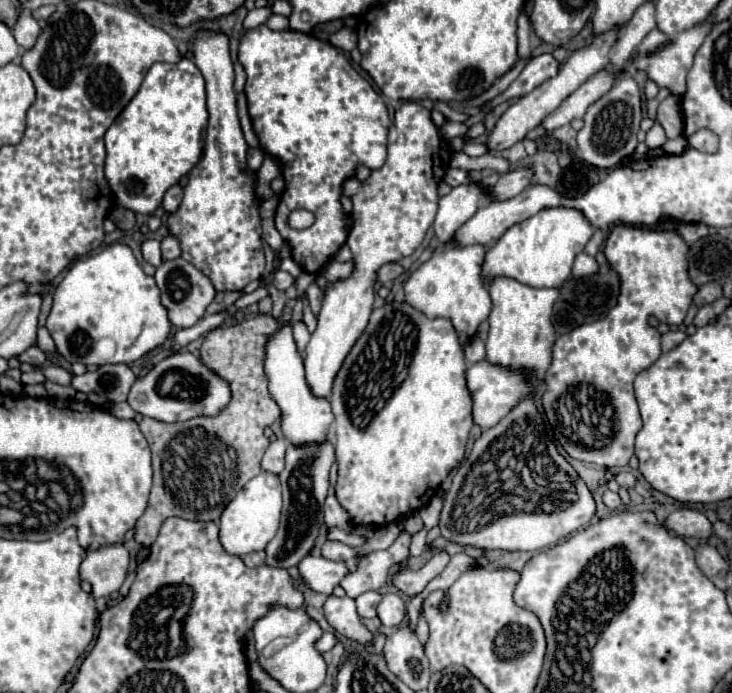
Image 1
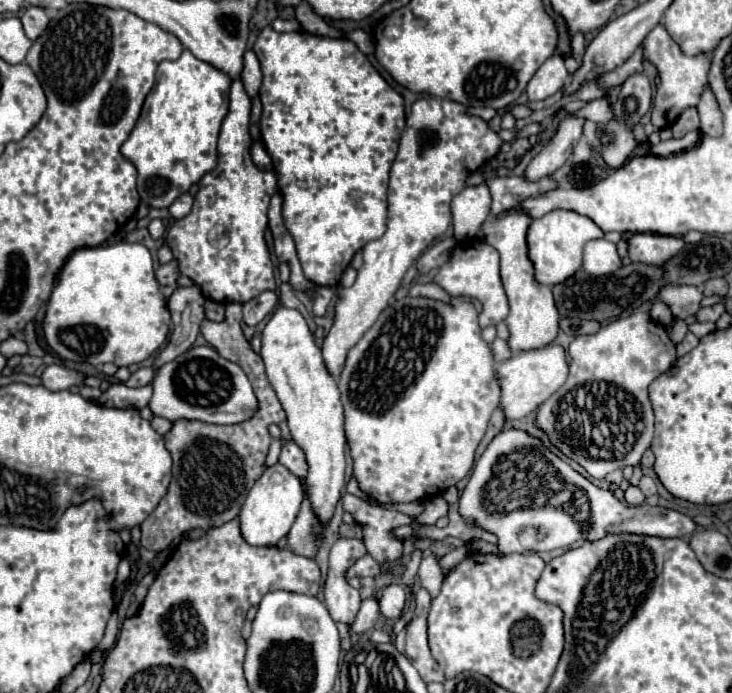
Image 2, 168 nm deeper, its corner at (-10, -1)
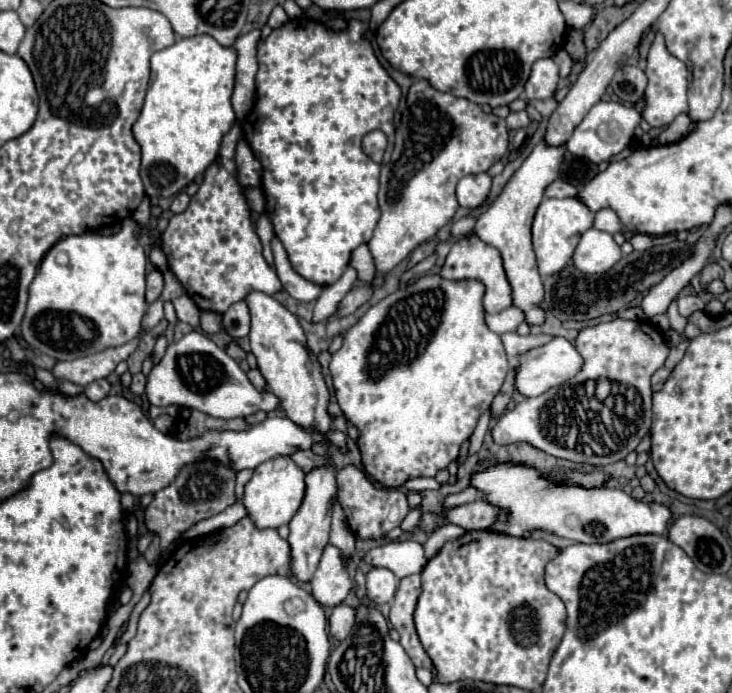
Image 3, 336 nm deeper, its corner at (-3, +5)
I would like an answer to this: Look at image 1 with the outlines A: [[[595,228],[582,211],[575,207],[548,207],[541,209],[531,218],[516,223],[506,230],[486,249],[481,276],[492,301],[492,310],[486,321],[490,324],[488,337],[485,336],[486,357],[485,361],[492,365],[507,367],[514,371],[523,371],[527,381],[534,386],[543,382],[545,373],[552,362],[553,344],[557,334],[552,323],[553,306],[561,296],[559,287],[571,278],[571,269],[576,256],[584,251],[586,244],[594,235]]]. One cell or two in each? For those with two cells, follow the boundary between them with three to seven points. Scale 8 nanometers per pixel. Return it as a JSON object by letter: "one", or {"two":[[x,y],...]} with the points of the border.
{"A":{"two":[[488,285],[498,276],[508,276],[537,288],[552,286],[558,288]]}}

